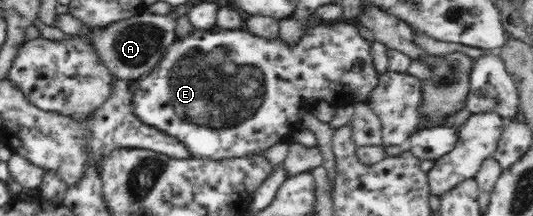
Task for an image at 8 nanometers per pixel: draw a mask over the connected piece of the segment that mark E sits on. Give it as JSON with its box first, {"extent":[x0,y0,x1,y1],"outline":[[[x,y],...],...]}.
{"extent":[131,21,380,158],"outline":[[[314,21],[309,29],[307,29],[304,37],[299,41],[299,44],[295,46],[287,45],[287,42],[283,42],[281,35],[272,39],[266,39],[249,33],[247,29],[243,28],[237,31],[217,31],[215,26],[213,26],[209,31],[201,31],[201,29],[194,28],[193,31],[177,38],[166,50],[161,61],[148,73],[147,77],[134,83],[134,96],[131,97],[131,107],[134,115],[144,125],[163,130],[163,132],[181,140],[193,158],[240,158],[247,157],[251,154],[261,154],[261,157],[265,157],[267,150],[277,145],[277,143],[290,142],[291,135],[301,130],[301,124],[303,122],[301,109],[313,113],[312,109],[319,102],[327,102],[329,106],[334,108],[356,104],[358,102],[366,102],[371,91],[380,84],[380,75],[375,70],[375,66],[373,66],[371,43],[361,37],[359,27],[355,24],[320,23]]]}

